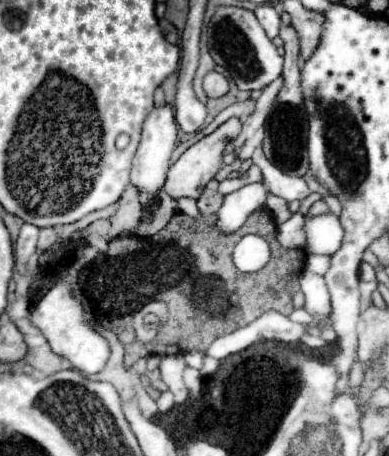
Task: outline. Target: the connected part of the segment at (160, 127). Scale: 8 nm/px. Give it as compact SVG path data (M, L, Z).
M163 104L163 106L155 106L145 122L143 122L143 130L141 130L141 142L137 148L137 154L133 158L133 170L131 170L131 184L135 184L139 188L139 192L147 192L149 198L155 198L159 194L159 190L165 184L165 174L169 170L170 161L173 161L173 152L175 152L175 144L177 144L177 136L179 136L179 127L175 122L175 112L173 106Z

